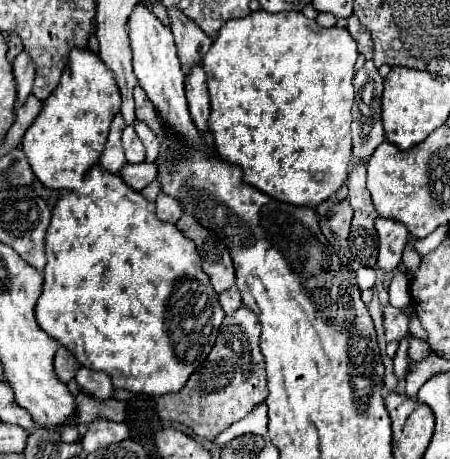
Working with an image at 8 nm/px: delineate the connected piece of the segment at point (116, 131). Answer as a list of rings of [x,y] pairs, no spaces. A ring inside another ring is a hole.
[[[116,114],[114,120],[112,120],[112,126],[110,126],[110,134],[108,134],[108,142],[106,142],[104,154],[100,158],[100,166],[106,168],[112,174],[118,174],[118,170],[122,168],[122,164],[126,164],[122,142],[120,142],[124,126],[126,126],[124,118],[120,114]]]

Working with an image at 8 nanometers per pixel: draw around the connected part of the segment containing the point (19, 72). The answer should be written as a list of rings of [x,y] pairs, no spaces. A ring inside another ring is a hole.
[[[20,52],[14,60],[14,78],[16,78],[16,84],[18,84],[18,104],[22,104],[30,92],[32,92],[32,84],[34,84],[34,62],[32,58],[28,56],[28,52]]]

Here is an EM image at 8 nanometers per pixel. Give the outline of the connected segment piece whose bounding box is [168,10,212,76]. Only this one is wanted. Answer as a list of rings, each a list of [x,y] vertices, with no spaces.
[[[168,10],[170,14],[170,30],[176,38],[178,58],[182,62],[182,72],[188,76],[190,70],[204,58],[204,54],[212,46],[212,38],[206,36],[190,18],[186,18],[180,10]]]

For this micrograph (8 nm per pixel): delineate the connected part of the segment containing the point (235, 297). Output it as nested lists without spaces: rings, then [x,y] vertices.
[[[232,286],[232,288],[228,288],[228,290],[224,290],[224,292],[220,294],[220,306],[224,308],[226,314],[234,312],[236,306],[240,306],[240,304],[242,304],[242,302],[240,302],[240,292],[238,292],[236,286]]]

